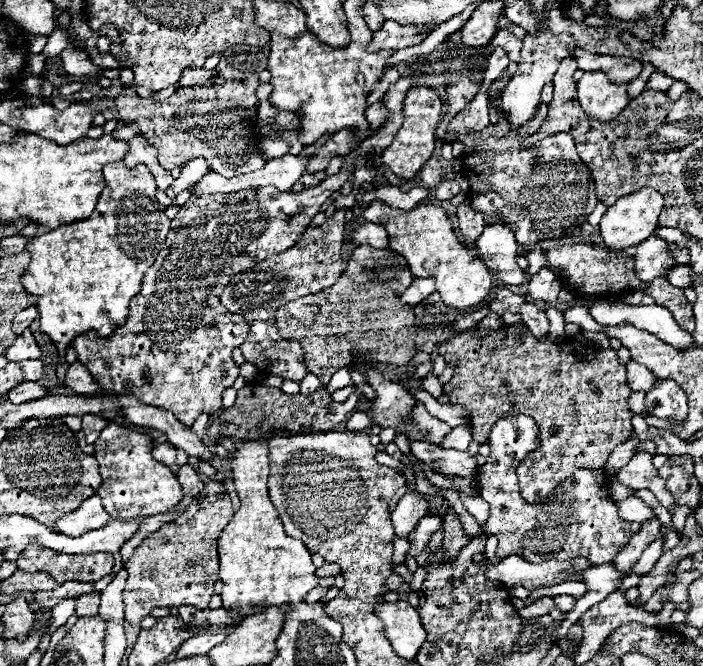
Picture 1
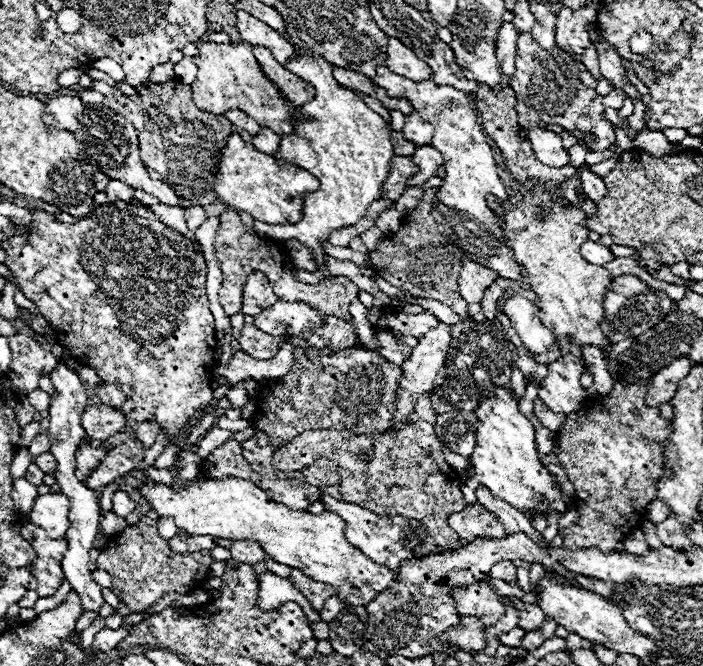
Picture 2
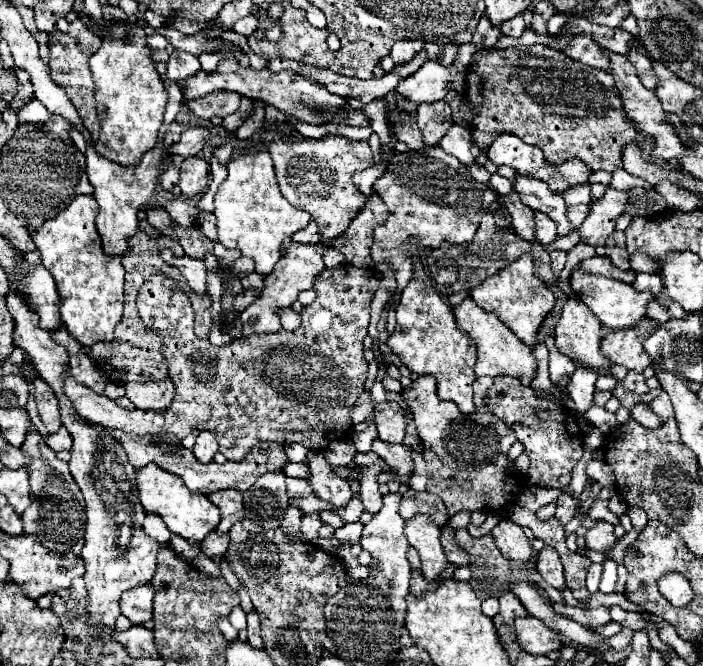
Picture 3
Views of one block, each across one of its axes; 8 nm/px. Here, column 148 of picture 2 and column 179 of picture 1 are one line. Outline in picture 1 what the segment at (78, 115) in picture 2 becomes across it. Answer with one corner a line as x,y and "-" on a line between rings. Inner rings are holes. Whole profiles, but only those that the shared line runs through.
194,158
192,162
188,162
188,166
182,168
182,174
180,178
176,178
172,182
172,186
166,190
166,196
168,198
176,198
182,190
190,188
192,184
196,184
198,180
202,180
206,174
208,174
208,164
204,162
204,158

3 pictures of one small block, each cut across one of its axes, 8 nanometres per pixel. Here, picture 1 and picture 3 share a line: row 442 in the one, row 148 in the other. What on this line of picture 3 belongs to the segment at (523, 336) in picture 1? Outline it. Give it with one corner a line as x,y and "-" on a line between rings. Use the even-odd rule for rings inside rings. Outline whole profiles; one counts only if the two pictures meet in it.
544,44
528,48
514,46
504,50
488,50
482,54
474,54
478,62
468,68
468,100
474,108
472,136
480,150
492,144
492,138
510,132
522,138
526,144
534,144
542,150
546,162
558,165
568,158
578,158
588,164
592,170
614,172
622,168
622,146
634,142
636,130
626,120
622,110
622,100
618,90
614,88
614,78
596,68
588,68
564,52
548,48

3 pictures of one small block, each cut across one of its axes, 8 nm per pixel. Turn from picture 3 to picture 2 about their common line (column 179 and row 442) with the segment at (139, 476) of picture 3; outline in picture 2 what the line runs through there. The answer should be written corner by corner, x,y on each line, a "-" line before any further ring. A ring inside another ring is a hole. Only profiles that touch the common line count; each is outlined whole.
496,388
494,396
484,398
474,410
474,414
478,414
478,420
480,420
480,426
476,428
478,446
474,454
470,456
472,474
464,478
464,484
472,490
476,490
478,486
484,486
492,492
492,496
506,500
518,510
538,508
540,512
544,512
544,510
556,508
558,512
564,512
566,506
560,498
560,488
556,486
552,474
540,462
536,452
534,428
530,420
520,412
512,392
506,388
-
536,494
542,494
546,502
538,506

